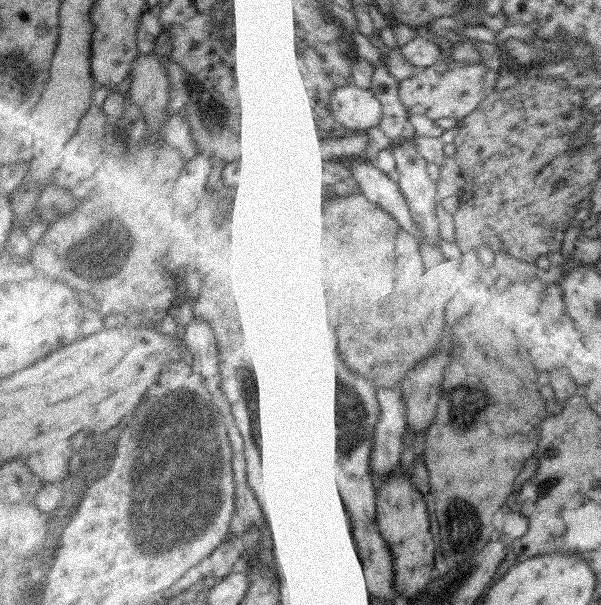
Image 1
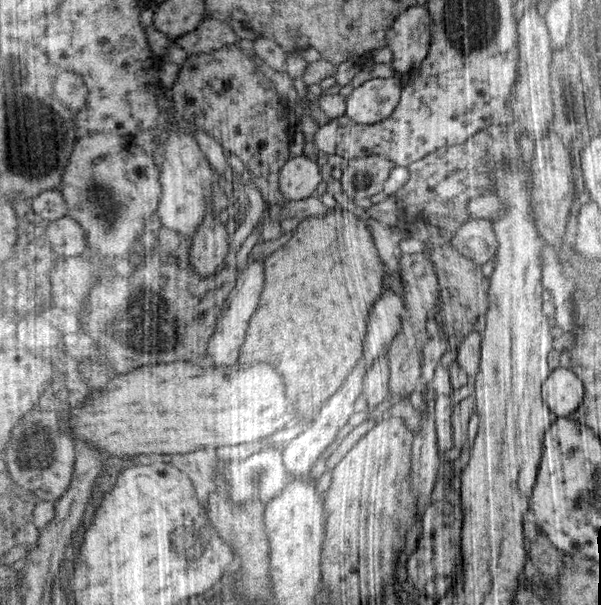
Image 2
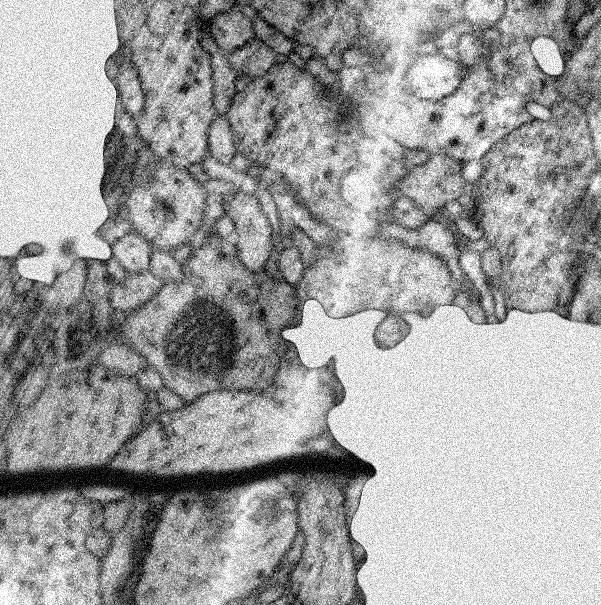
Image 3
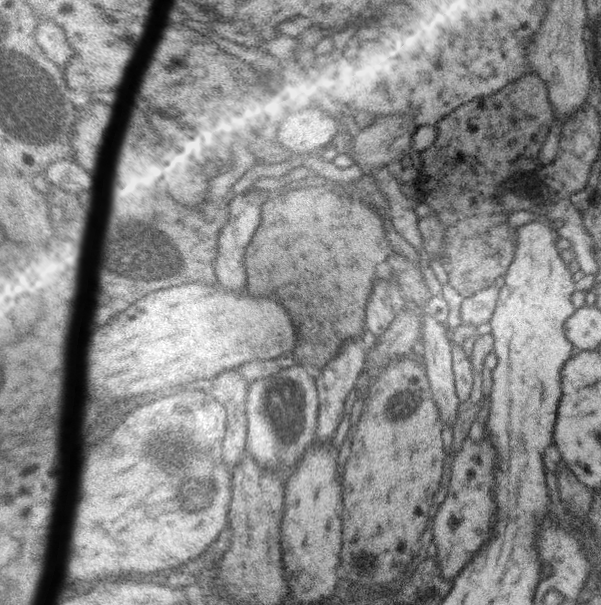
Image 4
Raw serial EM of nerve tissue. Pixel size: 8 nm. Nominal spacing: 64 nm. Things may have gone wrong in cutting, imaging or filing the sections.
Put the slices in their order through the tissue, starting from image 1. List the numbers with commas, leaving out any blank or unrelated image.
1, 3, 4, 2

